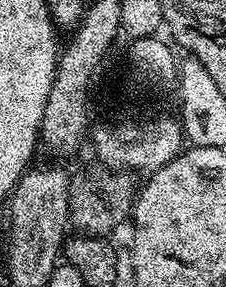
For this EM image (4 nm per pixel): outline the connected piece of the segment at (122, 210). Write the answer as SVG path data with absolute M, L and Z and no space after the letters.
M92 161L86 167L81 167L72 172L69 180L69 217L72 226L78 232L87 235L99 235L102 237L112 236L112 231L121 222L130 218L135 202L135 186L133 187L134 176L124 169L114 169L100 161Z

